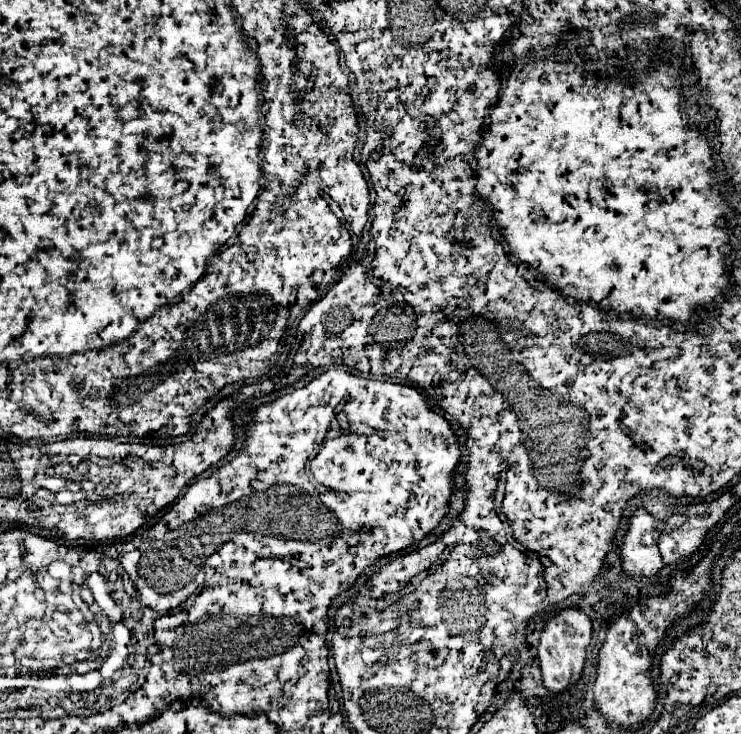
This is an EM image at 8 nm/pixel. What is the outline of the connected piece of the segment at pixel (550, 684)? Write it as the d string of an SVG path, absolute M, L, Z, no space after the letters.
M566 607L558 615L548 619L538 639L538 659L540 659L540 669L542 669L546 689L550 689L552 693L560 693L568 685L580 679L590 635L592 635L592 623L588 615L578 607Z

